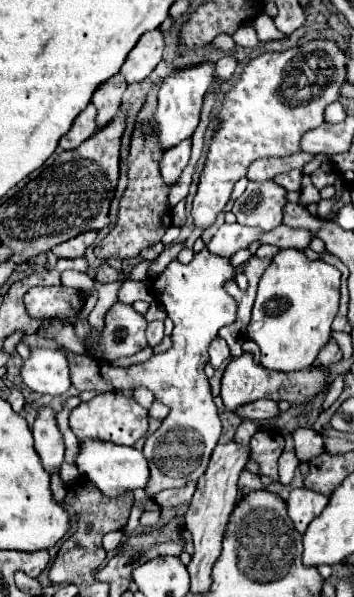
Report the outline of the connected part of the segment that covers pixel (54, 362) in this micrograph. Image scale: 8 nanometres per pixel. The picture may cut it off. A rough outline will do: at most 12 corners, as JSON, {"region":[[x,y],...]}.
{"region":[[32,349],[22,381],[36,393],[70,389],[68,361],[58,349]]}

